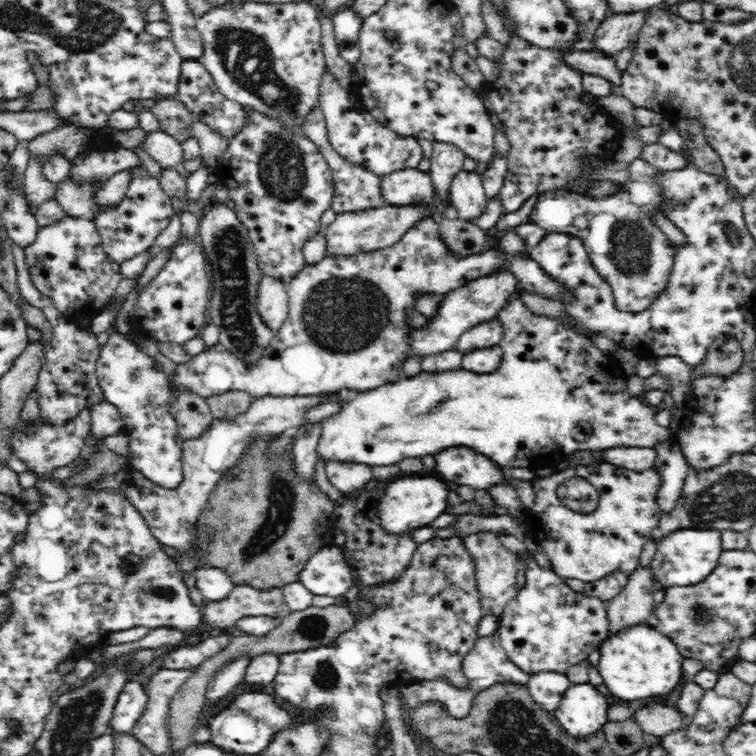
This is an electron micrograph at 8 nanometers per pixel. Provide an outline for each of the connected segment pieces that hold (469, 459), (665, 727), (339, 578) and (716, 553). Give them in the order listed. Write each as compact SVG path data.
M464 446L446 448L434 454L435 470L446 480L458 485L472 485L476 489L488 489L502 484L505 478L499 465L487 456Z
M651 703L640 708L633 719L645 734L662 738L686 726L687 718L678 711L675 705Z
M336 545L325 546L318 552L311 553L303 569L299 572L298 581L312 594L318 596L351 596L355 592L355 576L353 576L352 567L344 558L342 547Z
M675 530L658 542L650 569L658 588L698 584L718 566L723 550L720 530Z

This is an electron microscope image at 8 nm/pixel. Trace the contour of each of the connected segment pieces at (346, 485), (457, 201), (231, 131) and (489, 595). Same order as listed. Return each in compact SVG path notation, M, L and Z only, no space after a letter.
M326 463L326 476L343 496L358 494L365 484L375 480L372 466L358 463Z
M462 168L453 176L449 190L448 200L456 208L459 219L474 222L482 216L488 196L483 187L480 170L469 172Z
M183 59L177 96L193 112L198 120L218 135L233 137L245 123L246 108L240 103L226 98L216 86L212 75L206 70L201 60Z
M482 531L470 534L462 537L461 542L470 559L473 559L474 583L477 584L477 591L479 592L479 604L486 614L499 618L505 605L516 596L518 591L516 589L518 557L502 544L495 532Z

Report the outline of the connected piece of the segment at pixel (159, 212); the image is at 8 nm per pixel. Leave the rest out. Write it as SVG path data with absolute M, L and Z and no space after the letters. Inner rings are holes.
M133 160L128 162L131 179L125 197L119 204L104 205L93 220L101 237L103 249L108 257L118 264L145 253L154 245L158 235L168 227L173 216L171 198L161 187L160 181L150 175L140 162Z

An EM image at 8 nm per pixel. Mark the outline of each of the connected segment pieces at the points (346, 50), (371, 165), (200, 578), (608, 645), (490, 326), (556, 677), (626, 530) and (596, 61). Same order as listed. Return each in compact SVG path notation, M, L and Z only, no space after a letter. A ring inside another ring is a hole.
M348 6L347 9L337 12L332 16L333 29L338 50L351 65L360 56L361 50L358 42L359 28L362 27L363 18Z
M327 70L322 72L317 94L318 106L323 110L329 143L338 154L354 164L364 165L366 169L384 176L405 168L418 168L422 160L422 149L418 139L402 136L380 124L370 112L356 112L348 98L348 90L344 90L338 79Z
M206 567L194 572L195 587L207 601L224 600L232 592L235 584L221 568Z
M642 623L620 629L608 635L599 646L600 659L597 669L602 675L603 684L615 697L624 701L634 701L651 697L668 696L680 682L683 656L670 637L658 628Z
M494 318L486 323L477 324L470 331L466 331L464 335L458 338L458 344L455 350L463 356L479 349L491 348L498 345L503 337L503 328L499 324L499 320Z
M546 671L529 675L526 685L533 700L553 714L558 709L565 690L572 684L565 673Z
M606 461L596 466L572 466L563 471L555 470L551 475L533 482L536 502L530 507L531 513L525 523L529 529L534 530L536 541L540 542L544 552L549 556L551 569L563 579L576 578L576 580L592 582L614 571L622 571L629 575L638 567L644 544L650 540L650 534L658 526L660 517L664 513L657 502L657 488L660 481L653 467L636 472L614 466ZM574 477L586 479L599 492L599 505L592 514L580 514L570 510L556 495L557 486L566 479Z
M573 50L564 53L563 59L567 66L581 74L601 76L608 80L612 87L621 86L622 73L616 69L616 63L611 56L606 56L596 50L586 52Z

